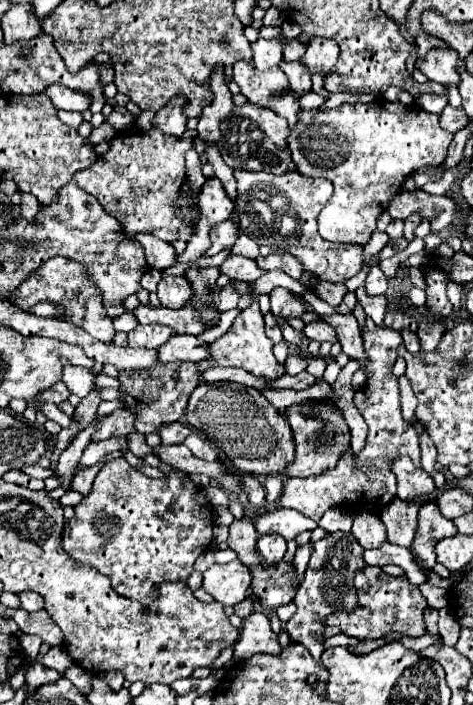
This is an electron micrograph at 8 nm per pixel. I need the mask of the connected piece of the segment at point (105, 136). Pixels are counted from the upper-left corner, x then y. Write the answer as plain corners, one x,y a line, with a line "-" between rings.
102,123
98,128
95,128
88,137
89,142
97,145
106,140
112,139
116,135
115,129
106,123

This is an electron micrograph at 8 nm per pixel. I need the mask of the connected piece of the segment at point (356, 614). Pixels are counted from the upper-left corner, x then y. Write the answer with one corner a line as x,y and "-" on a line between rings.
384,575
381,581
369,581
359,589
359,603
353,613
335,613
327,617
327,625
339,625
345,635
357,639
379,639
387,631
399,631
407,637
421,637
425,633
423,609
427,601
419,587
411,584
407,577
392,577

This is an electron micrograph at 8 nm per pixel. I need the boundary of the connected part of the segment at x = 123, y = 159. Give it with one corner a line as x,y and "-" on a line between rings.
157,129
119,135
113,139
111,149
105,155
101,155
95,165
75,173
73,181
87,193
95,195
97,201
103,205
103,209
107,209
107,213
111,213
119,219
125,237
135,237
139,233
147,233
147,235
159,237
161,241
189,241
195,235
195,225
185,223
185,219
181,215
183,209
179,205
175,205
175,201
179,195
179,187
185,179
185,153
193,147
195,147
195,139
167,137

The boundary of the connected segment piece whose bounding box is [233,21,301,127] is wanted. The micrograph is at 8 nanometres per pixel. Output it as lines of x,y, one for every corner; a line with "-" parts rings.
285,21
281,29
283,29
281,39
263,39
263,37
259,37
255,43
251,43
253,61
251,63
237,61
235,67
233,67
233,81
239,85
241,93
249,99
249,103
273,109
277,115
281,115
281,117
285,117
289,121
289,127
293,127
293,125
299,123
301,105
293,97
293,91
291,91
289,81
287,81
287,75
279,69
279,63
283,61
283,49
285,49
283,39
287,39
287,41
295,39
301,29
295,23
289,23
289,21

